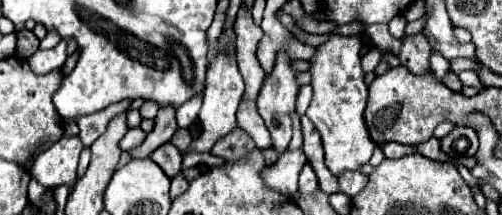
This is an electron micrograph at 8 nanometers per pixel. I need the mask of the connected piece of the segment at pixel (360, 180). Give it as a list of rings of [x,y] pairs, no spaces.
[[[347,172],[347,176],[339,176],[339,184],[341,184],[343,194],[347,194],[349,198],[355,198],[369,184],[369,176],[361,172]]]

